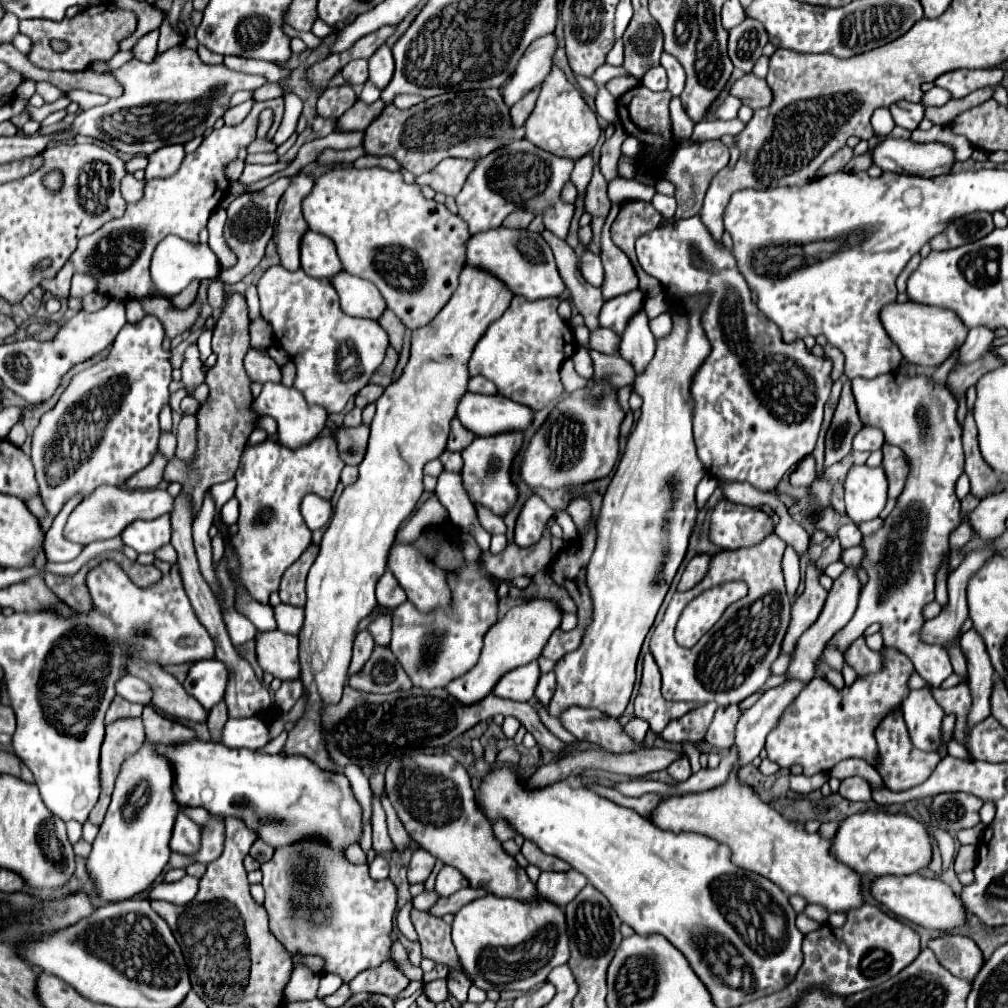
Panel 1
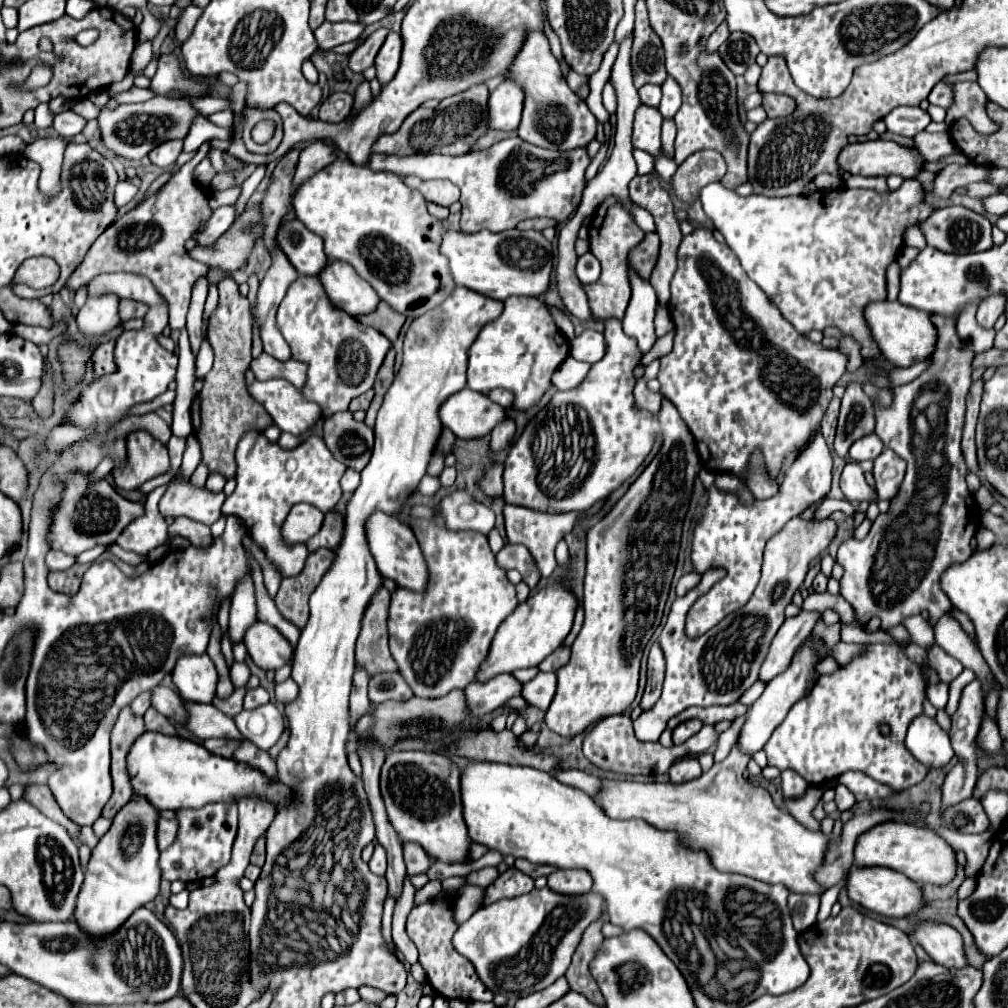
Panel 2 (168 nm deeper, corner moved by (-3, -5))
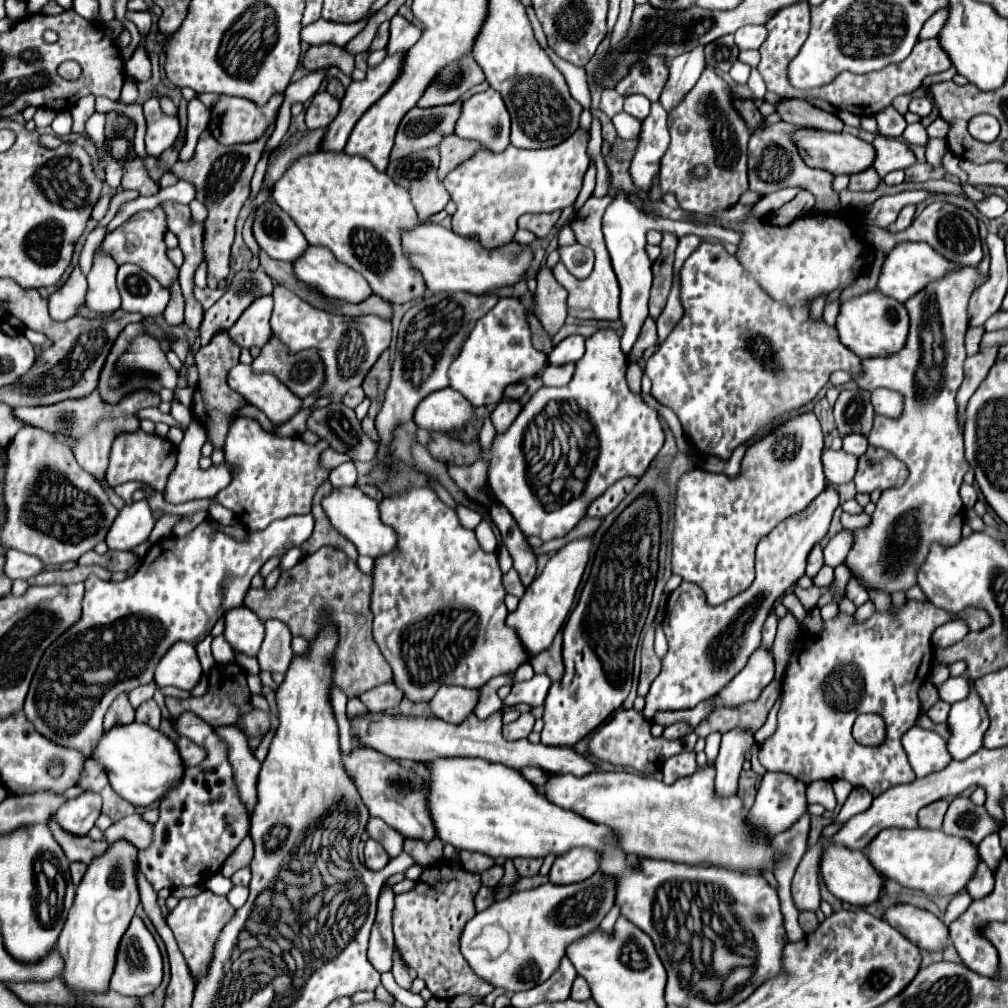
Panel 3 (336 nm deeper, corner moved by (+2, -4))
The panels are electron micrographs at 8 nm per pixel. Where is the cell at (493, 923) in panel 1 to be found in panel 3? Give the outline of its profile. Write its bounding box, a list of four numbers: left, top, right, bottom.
[461,874,615,992]

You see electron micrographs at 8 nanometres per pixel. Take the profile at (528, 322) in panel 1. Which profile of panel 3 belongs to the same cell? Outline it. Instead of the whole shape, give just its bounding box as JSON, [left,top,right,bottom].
[449,298,547,406]

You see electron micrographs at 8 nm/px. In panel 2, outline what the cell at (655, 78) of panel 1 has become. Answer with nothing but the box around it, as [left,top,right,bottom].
[638,85,662,107]

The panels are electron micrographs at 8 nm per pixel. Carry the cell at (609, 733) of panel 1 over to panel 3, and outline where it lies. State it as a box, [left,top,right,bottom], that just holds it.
[589,710,697,774]

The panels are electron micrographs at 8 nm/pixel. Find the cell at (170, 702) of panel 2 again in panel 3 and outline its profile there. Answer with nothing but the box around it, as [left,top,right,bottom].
[139,712,249,892]

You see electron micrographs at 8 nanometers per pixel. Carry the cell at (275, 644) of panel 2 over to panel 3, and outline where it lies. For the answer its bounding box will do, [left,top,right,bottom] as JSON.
[223,606,265,656]

